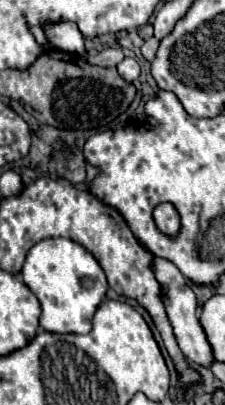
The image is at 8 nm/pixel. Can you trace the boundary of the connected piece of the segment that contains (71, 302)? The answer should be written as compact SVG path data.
M48 238L38 242L26 254L22 278L40 300L40 326L44 330L58 334L88 334L92 330L90 320L98 304L104 300L108 282L104 278L104 270L100 270L100 264L92 258L92 254L88 254L88 250L84 250L84 246L70 238Z

